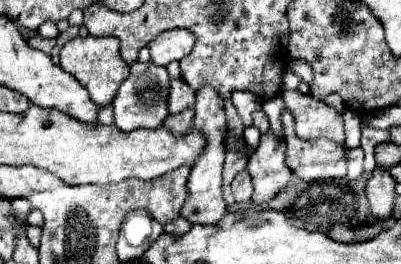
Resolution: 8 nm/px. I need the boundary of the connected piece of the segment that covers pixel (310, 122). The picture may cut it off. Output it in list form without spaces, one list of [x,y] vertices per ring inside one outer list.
[[[284,91],[282,99],[294,117],[296,135],[300,139],[330,139],[336,141],[336,145],[344,145],[344,123],[336,109],[300,91]]]

